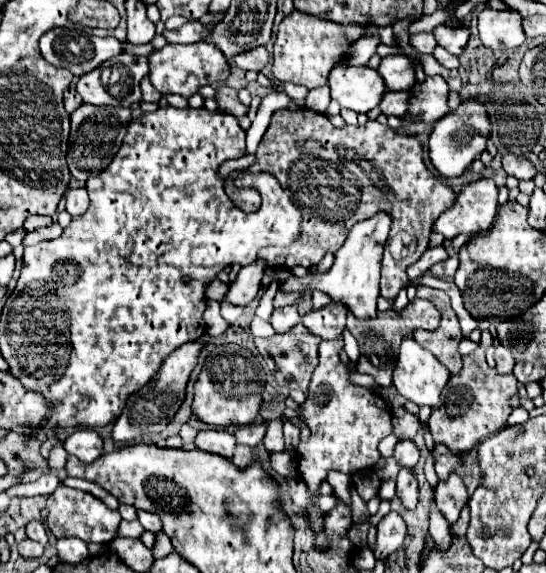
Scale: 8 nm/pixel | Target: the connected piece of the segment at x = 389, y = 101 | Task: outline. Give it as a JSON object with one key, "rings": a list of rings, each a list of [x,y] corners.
{"rings":[[[402,90],[402,92],[386,92],[382,102],[380,102],[380,110],[386,116],[406,116],[410,112],[408,108],[408,98],[412,96],[412,90]]]}

